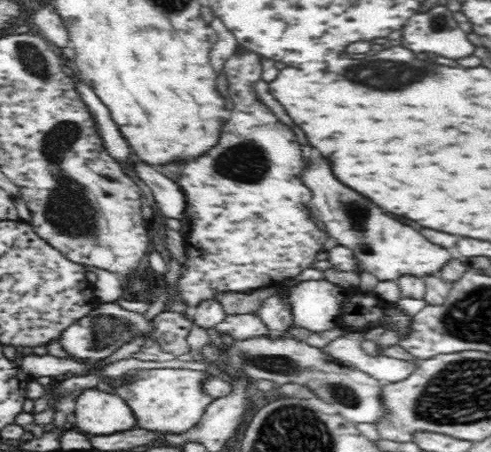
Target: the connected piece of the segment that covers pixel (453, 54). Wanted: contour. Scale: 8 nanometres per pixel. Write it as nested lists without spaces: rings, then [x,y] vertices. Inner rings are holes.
[[[430,12],[426,14],[414,14],[414,20],[408,20],[408,24],[404,26],[404,48],[410,48],[414,52],[432,52],[444,58],[466,58],[474,52],[474,44],[468,42],[464,31],[456,28],[448,28],[446,22],[442,18],[430,16]]]

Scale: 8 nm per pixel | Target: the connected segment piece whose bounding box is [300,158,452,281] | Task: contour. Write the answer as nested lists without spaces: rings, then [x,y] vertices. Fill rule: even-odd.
[[[320,158],[318,164],[310,164],[300,178],[312,192],[309,203],[312,208],[308,209],[312,210],[312,216],[317,222],[322,222],[320,226],[324,226],[326,236],[336,238],[336,244],[354,252],[354,260],[358,260],[358,264],[351,265],[350,270],[356,270],[358,274],[372,274],[378,280],[394,281],[402,274],[417,277],[434,274],[452,258],[448,250],[428,242],[414,228],[386,216],[372,200],[336,180],[326,158]]]

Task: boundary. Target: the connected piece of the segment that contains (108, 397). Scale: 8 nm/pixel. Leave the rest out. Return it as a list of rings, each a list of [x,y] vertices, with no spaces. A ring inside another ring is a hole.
[[[86,389],[76,398],[76,430],[92,436],[108,436],[132,431],[137,418],[128,404],[113,393]]]

